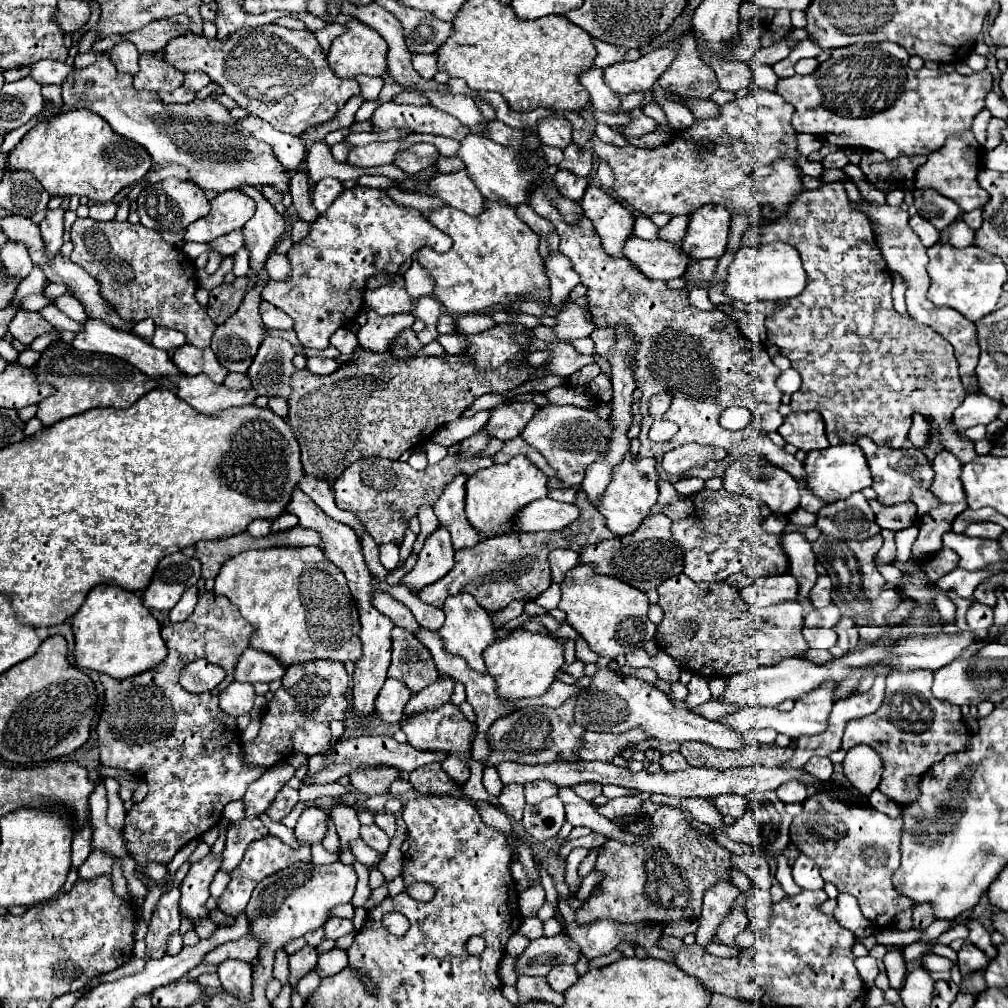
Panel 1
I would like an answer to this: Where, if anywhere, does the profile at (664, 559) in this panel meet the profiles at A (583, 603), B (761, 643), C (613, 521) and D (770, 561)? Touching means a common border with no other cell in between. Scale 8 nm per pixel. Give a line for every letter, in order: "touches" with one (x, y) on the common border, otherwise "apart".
A: touches (613, 576)
B: touches (667, 579)
C: touches (635, 530)
D: touches (676, 539)

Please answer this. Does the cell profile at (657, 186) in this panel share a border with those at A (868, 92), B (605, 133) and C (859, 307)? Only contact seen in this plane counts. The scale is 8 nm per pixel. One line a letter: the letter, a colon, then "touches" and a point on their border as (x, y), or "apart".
A: touches (792, 106)
B: touches (609, 143)
C: touches (781, 214)

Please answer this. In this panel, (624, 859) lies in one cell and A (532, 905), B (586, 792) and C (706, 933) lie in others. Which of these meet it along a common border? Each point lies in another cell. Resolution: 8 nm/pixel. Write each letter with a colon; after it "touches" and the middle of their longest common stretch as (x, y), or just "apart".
A: apart
B: apart
C: touches (705, 892)

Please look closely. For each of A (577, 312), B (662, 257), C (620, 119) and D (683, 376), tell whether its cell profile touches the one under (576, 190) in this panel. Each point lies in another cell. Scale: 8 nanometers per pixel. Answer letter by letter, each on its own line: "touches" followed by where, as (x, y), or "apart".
A: apart
B: apart
C: apart
D: touches (554, 182)

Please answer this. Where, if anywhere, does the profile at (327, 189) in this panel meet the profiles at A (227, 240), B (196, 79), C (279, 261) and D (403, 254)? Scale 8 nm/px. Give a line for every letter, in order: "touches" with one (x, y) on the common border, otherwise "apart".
A: apart
B: apart
C: apart
D: touches (332, 203)

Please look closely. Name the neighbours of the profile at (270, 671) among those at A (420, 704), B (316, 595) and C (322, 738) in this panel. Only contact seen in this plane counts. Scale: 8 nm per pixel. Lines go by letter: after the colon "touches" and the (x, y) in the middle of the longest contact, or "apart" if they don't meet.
A: apart
B: touches (268, 654)
C: apart

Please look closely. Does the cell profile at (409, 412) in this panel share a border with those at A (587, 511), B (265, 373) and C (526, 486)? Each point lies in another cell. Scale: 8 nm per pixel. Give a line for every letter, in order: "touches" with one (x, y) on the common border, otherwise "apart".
A: apart
B: touches (291, 384)
C: apart

